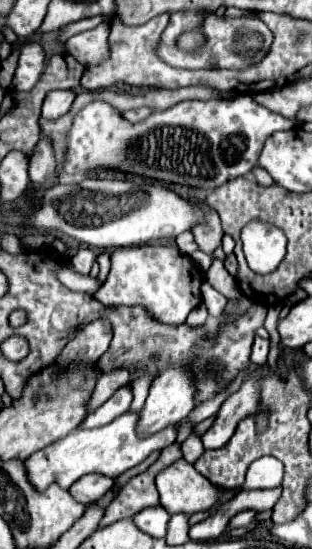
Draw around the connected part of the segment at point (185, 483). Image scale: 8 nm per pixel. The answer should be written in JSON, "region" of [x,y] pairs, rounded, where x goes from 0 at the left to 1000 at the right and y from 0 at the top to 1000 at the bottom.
{"region":[[[596,836],[526,851],[500,865],[500,887],[519,923],[551,938],[667,931],[705,902],[705,891],[686,887],[654,865],[641,865]]]}

